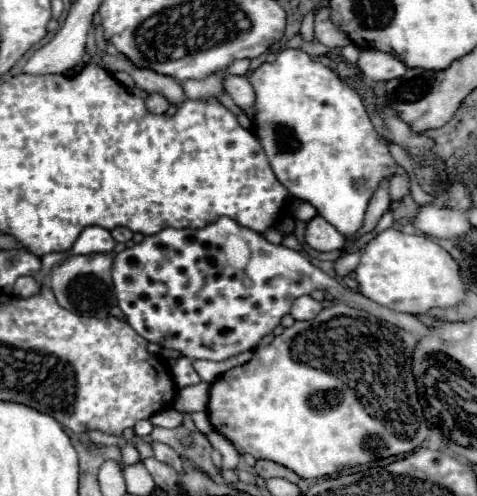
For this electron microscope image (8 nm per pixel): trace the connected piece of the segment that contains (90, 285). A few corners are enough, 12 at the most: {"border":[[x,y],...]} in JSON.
{"border":[[74,255],[50,271],[60,307],[106,319],[118,305],[114,255]]}

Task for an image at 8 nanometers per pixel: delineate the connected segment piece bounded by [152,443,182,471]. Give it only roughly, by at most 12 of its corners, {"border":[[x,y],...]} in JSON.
{"border":[[154,443],[154,457],[182,471],[182,461],[172,447]]}

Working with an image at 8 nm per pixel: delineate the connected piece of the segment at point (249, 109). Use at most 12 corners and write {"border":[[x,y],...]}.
{"border":[[226,77],[226,93],[248,115],[256,113],[256,93],[246,77]]}

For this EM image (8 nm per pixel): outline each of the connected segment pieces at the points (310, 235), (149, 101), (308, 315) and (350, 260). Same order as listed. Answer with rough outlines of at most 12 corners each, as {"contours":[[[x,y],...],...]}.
{"contours":[[[320,215],[308,221],[306,243],[316,251],[342,249],[346,239]],[[148,95],[146,109],[162,115],[168,109],[168,101],[162,95]],[[312,297],[296,299],[290,315],[296,321],[310,321],[322,311]],[[344,253],[336,259],[336,273],[340,277],[354,271],[360,253]]]}

